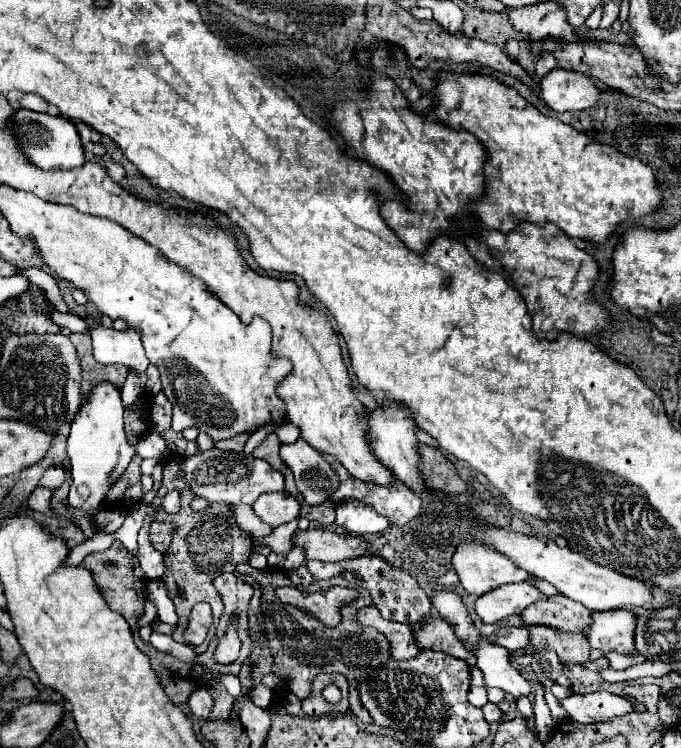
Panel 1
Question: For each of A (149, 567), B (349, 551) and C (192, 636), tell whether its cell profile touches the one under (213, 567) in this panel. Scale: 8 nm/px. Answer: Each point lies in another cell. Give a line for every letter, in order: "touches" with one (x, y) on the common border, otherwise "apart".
A: touches (163, 567)
B: apart
C: touches (189, 617)

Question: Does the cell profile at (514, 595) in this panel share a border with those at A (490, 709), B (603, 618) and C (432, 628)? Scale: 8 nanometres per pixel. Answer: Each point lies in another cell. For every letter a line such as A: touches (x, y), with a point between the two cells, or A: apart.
A: apart
B: apart
C: apart

